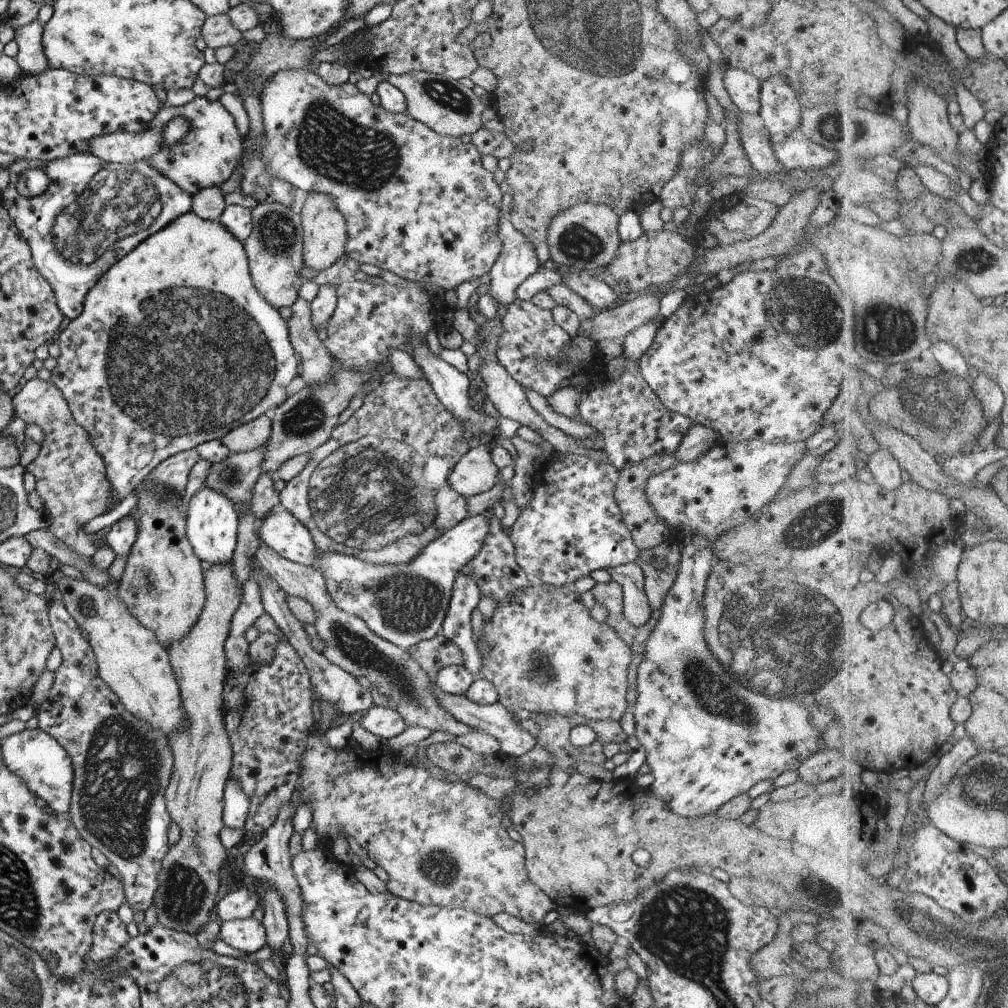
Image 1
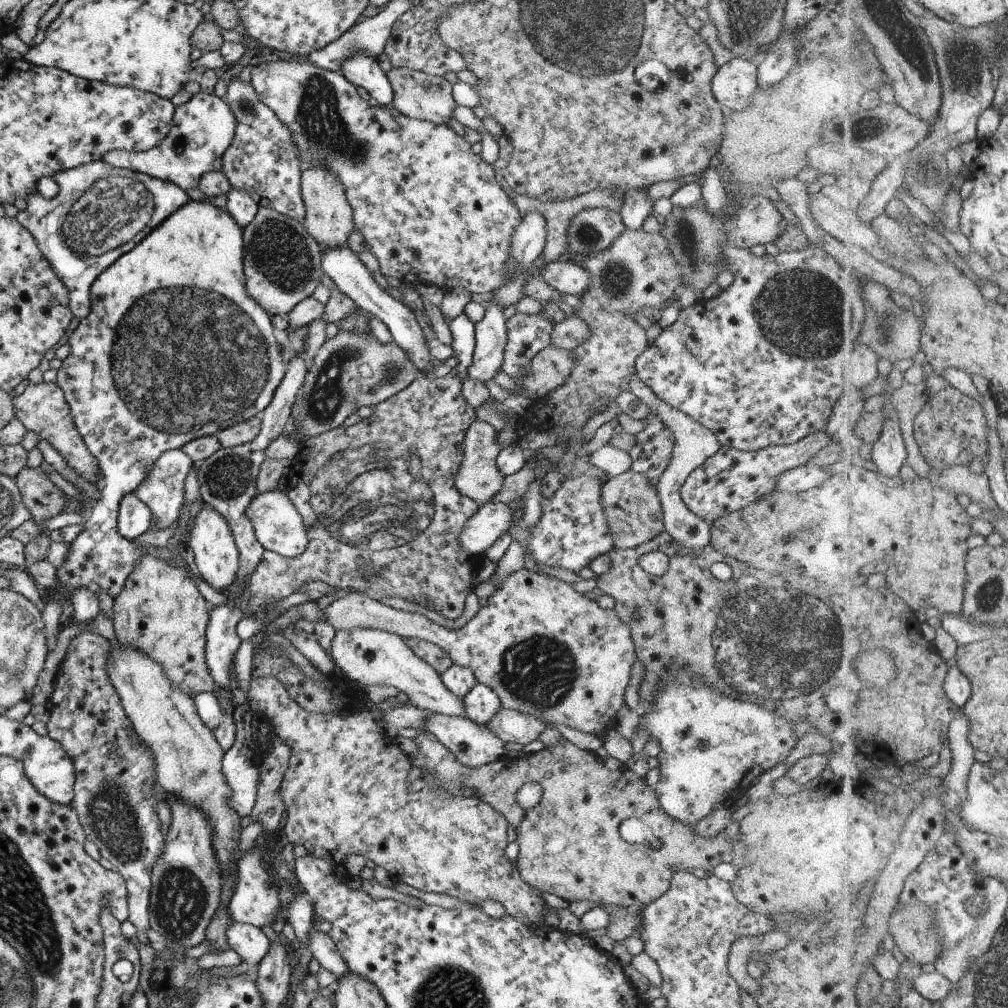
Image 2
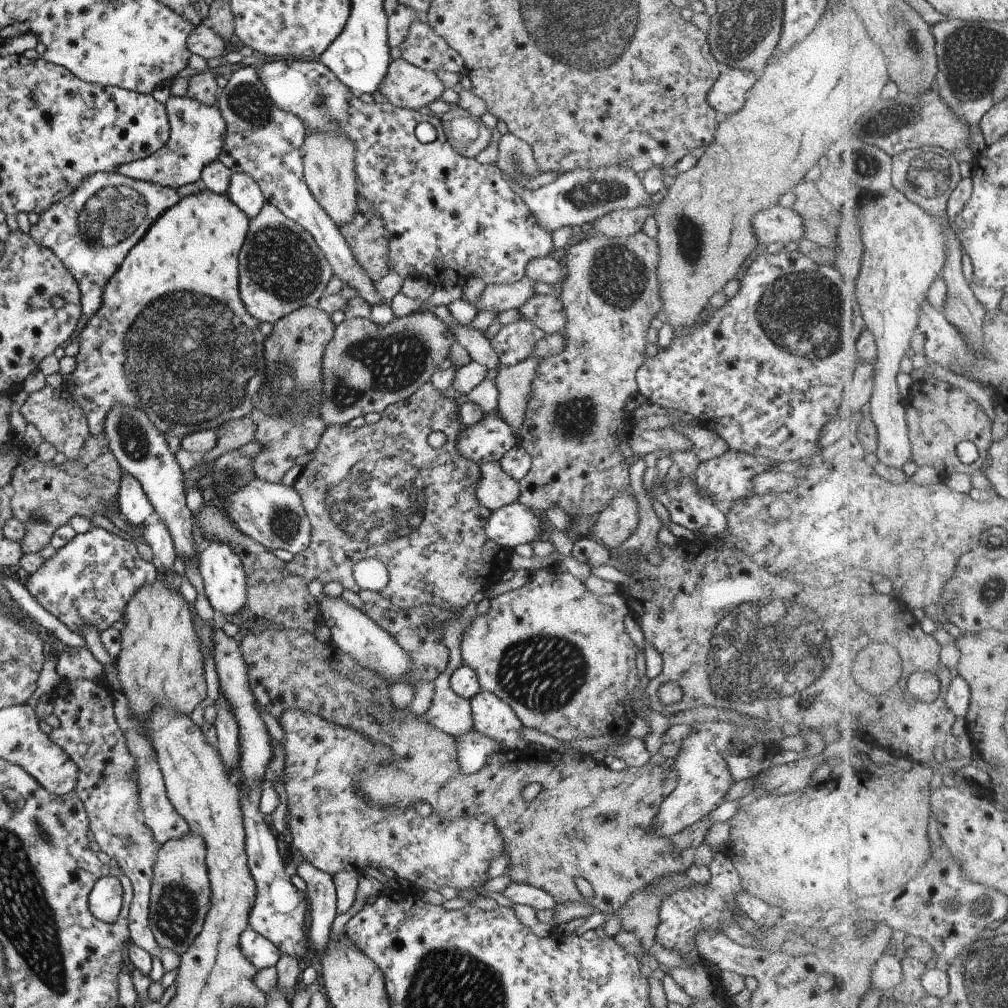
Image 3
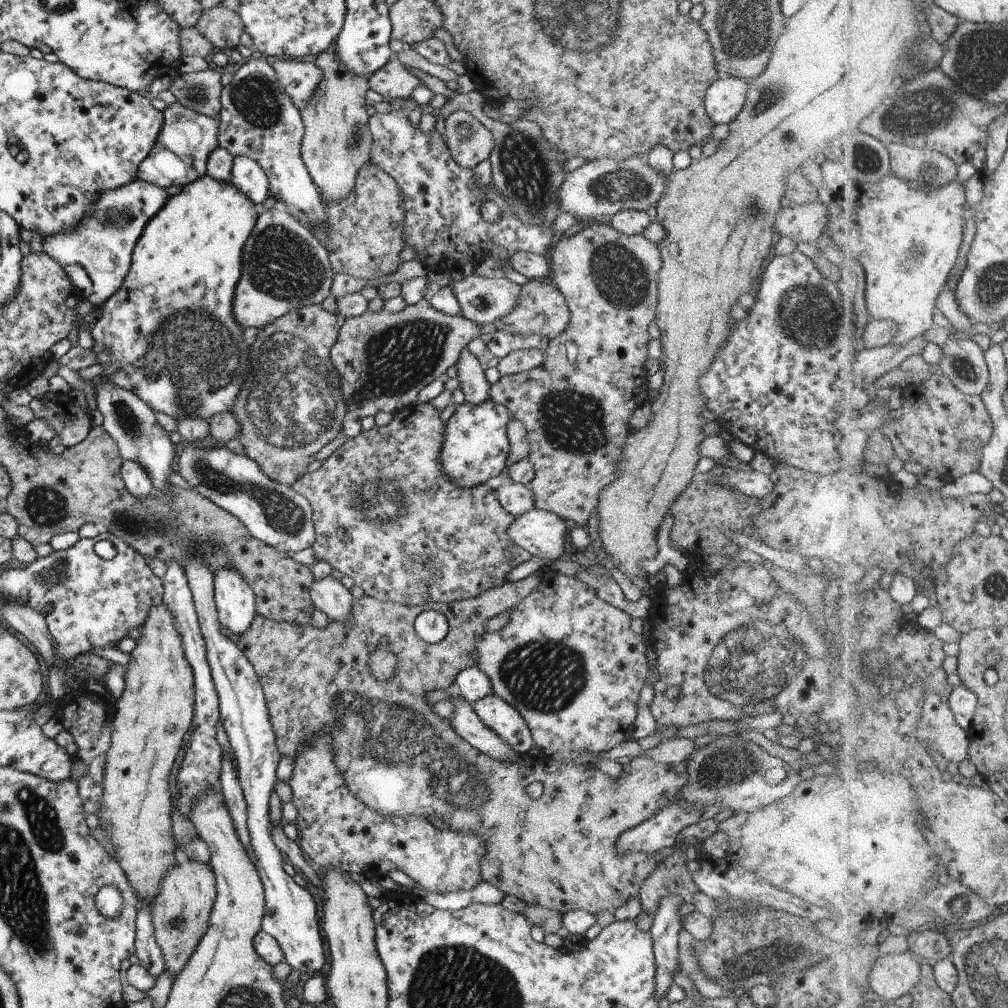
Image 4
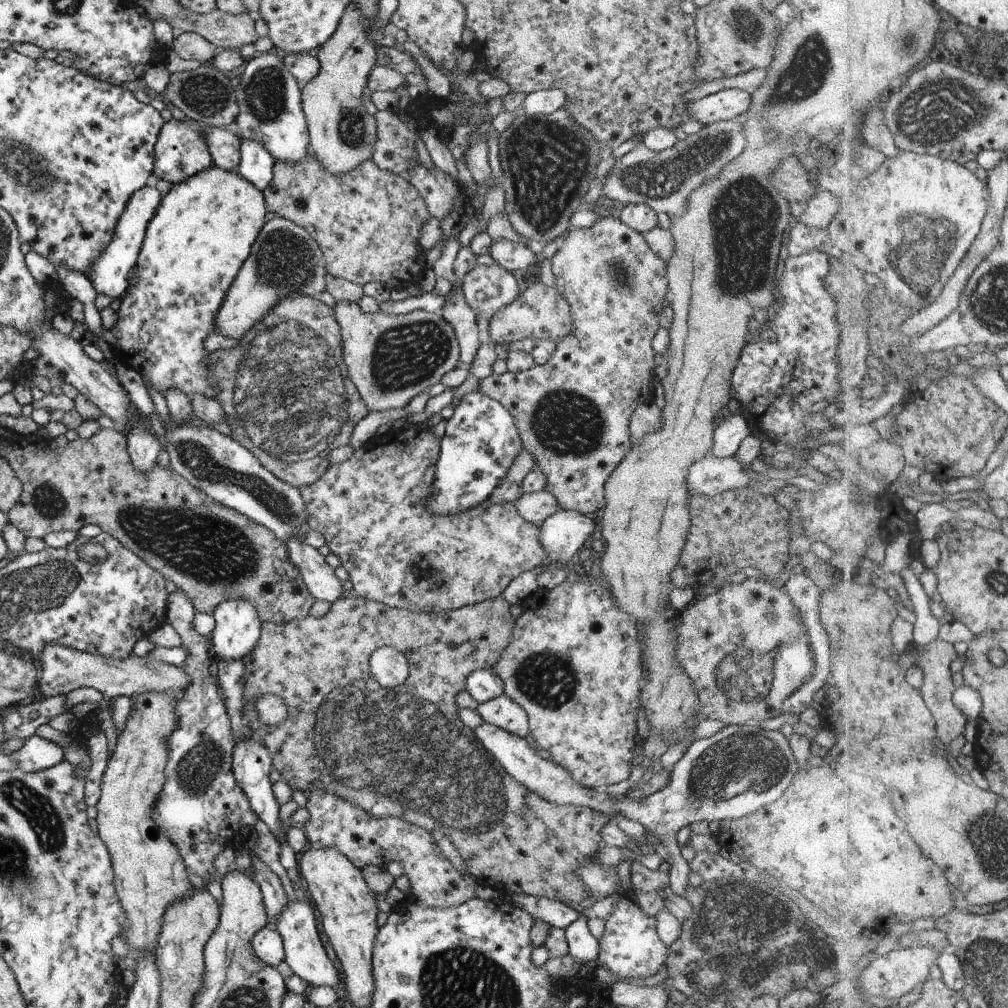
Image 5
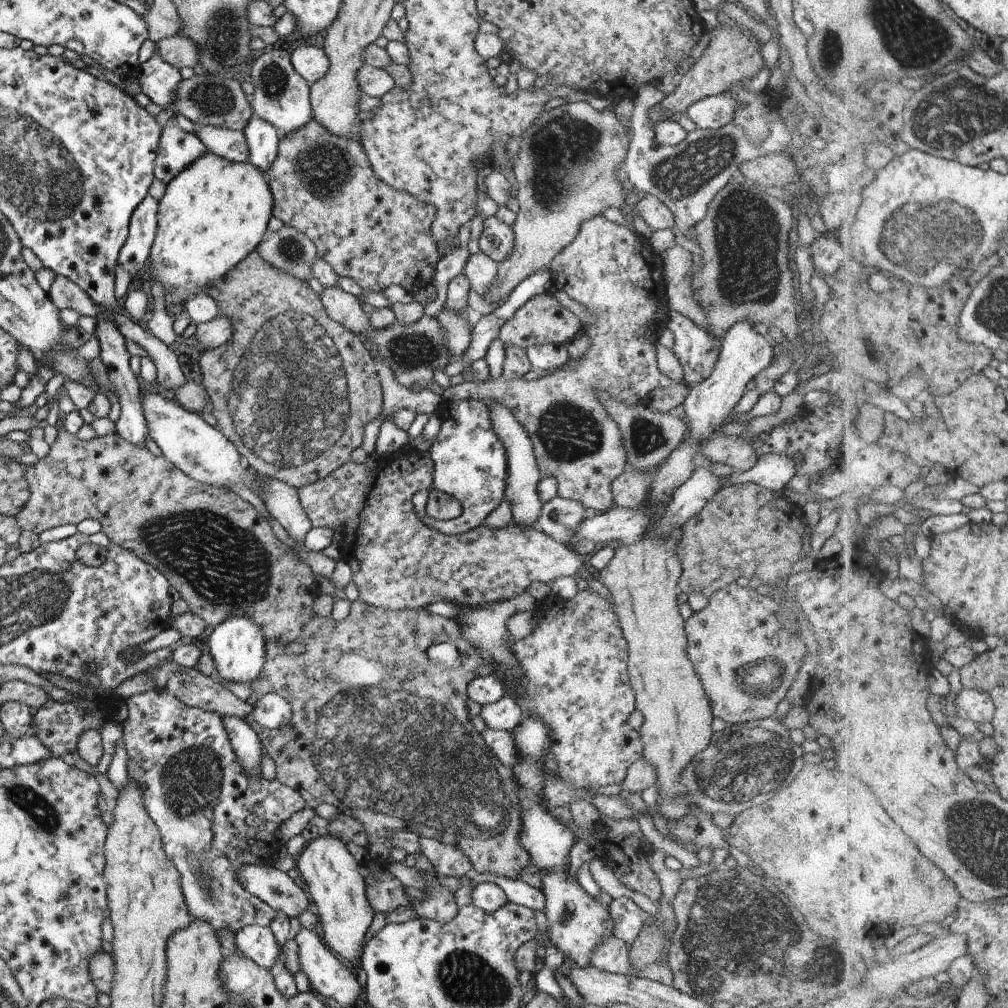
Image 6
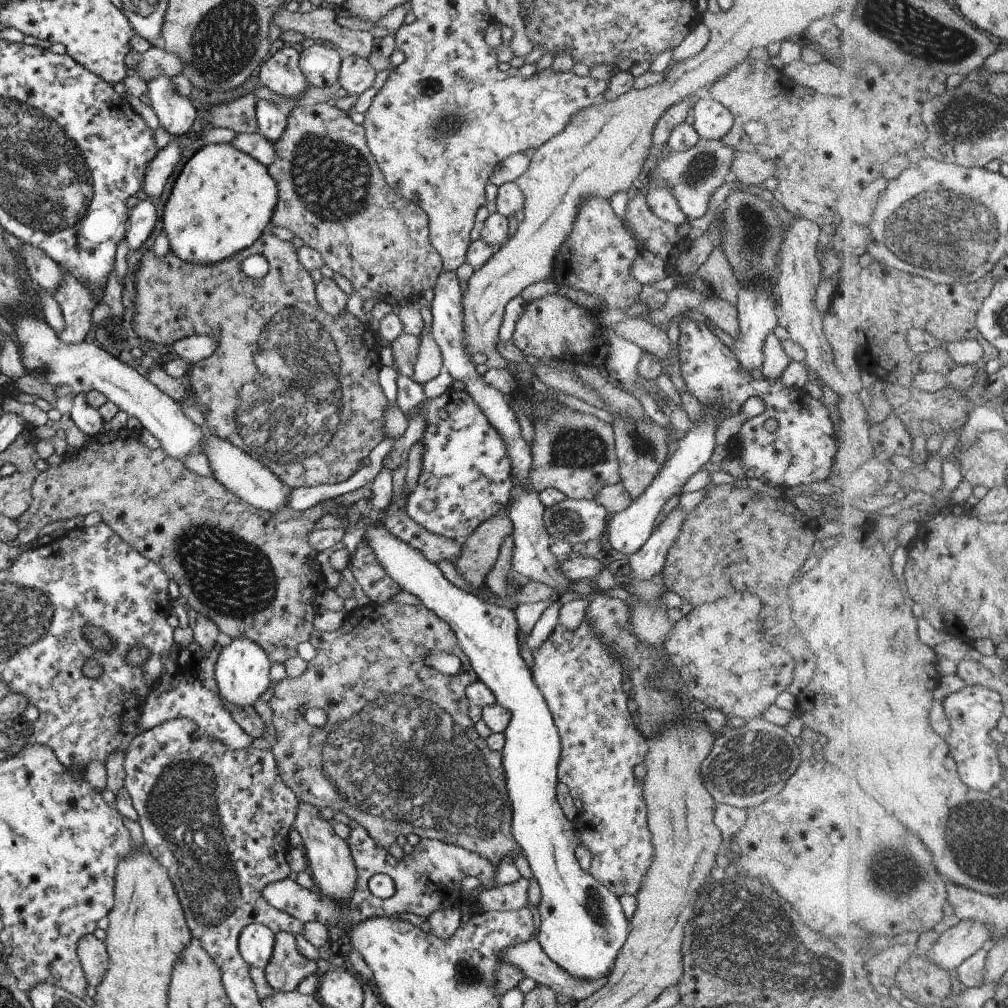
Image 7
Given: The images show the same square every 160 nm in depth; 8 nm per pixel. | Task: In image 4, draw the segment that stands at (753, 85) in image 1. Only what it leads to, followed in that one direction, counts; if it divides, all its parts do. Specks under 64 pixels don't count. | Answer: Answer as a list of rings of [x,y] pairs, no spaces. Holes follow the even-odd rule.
[[[720,76],[704,94],[704,111],[716,124],[730,123],[741,110],[746,99],[747,80],[740,77]]]

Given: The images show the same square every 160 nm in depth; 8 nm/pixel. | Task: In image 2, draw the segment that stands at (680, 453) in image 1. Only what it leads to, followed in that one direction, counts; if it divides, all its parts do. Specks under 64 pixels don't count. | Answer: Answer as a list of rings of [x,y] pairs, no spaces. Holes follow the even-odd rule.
[[[634,374],[629,379],[628,390],[635,394],[642,403],[645,403],[647,408],[660,419],[674,436],[669,464],[661,473],[658,483],[654,488],[662,508],[664,530],[667,531],[667,534],[673,540],[676,540],[680,545],[685,545],[691,552],[700,552],[706,544],[709,544],[710,524],[695,516],[684,505],[680,497],[679,489],[689,472],[697,468],[706,458],[715,454],[721,446],[711,430],[704,427],[701,423],[695,422],[695,419],[681,413],[680,410],[669,406],[666,402],[660,401],[655,396],[655,393],[652,393],[651,389],[648,389],[645,383],[641,382],[641,379],[635,377]]]

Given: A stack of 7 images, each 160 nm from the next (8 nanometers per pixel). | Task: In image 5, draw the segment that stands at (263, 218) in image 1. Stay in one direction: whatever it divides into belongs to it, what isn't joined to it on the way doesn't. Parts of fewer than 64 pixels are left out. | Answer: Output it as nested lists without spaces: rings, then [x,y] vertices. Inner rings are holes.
[[[273,217],[261,227],[249,256],[226,290],[214,314],[214,330],[221,336],[240,339],[281,297],[301,293],[314,297],[324,290],[327,272],[319,245],[300,226]]]

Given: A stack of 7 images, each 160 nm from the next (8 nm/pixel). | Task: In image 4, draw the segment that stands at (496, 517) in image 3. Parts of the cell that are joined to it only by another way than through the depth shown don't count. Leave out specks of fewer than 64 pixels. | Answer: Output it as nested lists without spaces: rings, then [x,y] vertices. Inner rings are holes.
[[[541,509],[524,512],[508,526],[507,536],[532,556],[545,560],[547,565],[563,554],[565,533],[568,532],[563,519]]]

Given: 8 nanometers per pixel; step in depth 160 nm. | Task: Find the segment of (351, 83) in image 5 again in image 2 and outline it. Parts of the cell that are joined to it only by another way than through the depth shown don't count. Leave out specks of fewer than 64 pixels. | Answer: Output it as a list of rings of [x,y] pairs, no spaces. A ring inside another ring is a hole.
[[[309,165],[300,172],[300,193],[304,204],[304,221],[301,223],[308,235],[319,247],[340,247],[346,244],[349,233],[354,229],[352,208],[344,195],[344,186],[323,165]]]

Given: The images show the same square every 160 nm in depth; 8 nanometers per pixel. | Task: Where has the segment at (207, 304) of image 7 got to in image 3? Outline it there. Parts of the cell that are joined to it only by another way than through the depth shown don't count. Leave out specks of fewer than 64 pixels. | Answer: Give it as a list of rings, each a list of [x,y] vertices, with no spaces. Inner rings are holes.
[[[306,306],[275,321],[269,336],[264,337],[264,379],[249,414],[255,425],[253,439],[260,446],[260,451],[250,460],[255,477],[279,483],[297,456],[313,451],[318,445],[327,428],[319,412],[323,388],[321,359],[334,328],[326,312]]]

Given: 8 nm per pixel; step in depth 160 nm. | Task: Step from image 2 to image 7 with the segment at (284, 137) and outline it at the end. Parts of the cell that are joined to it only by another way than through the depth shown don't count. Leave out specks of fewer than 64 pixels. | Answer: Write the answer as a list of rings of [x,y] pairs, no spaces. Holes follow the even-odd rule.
[[[287,46],[274,51],[259,68],[257,76],[260,85],[285,98],[299,96],[308,85],[299,70],[299,55],[295,49]]]

